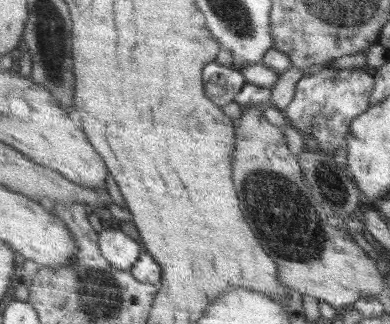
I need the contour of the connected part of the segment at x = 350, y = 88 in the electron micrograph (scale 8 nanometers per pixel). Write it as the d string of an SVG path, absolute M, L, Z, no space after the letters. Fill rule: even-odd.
M323 65L318 67L317 73L305 73L295 86L293 101L283 109L299 133L306 133L315 138L318 149L334 156L339 147L347 149L346 137L350 133L353 119L365 113L371 106L371 97L374 91L374 76L365 69L335 69Z

